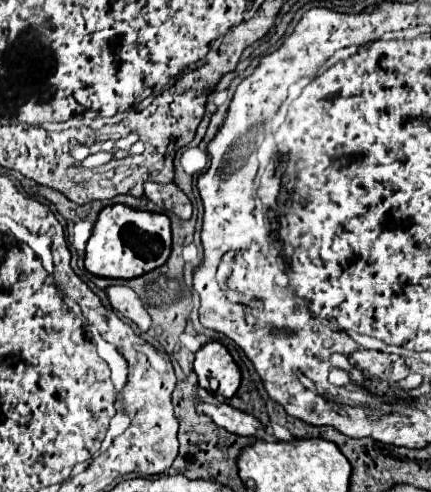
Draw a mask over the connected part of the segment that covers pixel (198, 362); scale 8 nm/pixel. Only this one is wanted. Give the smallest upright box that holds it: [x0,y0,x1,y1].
[193,342,241,398]

